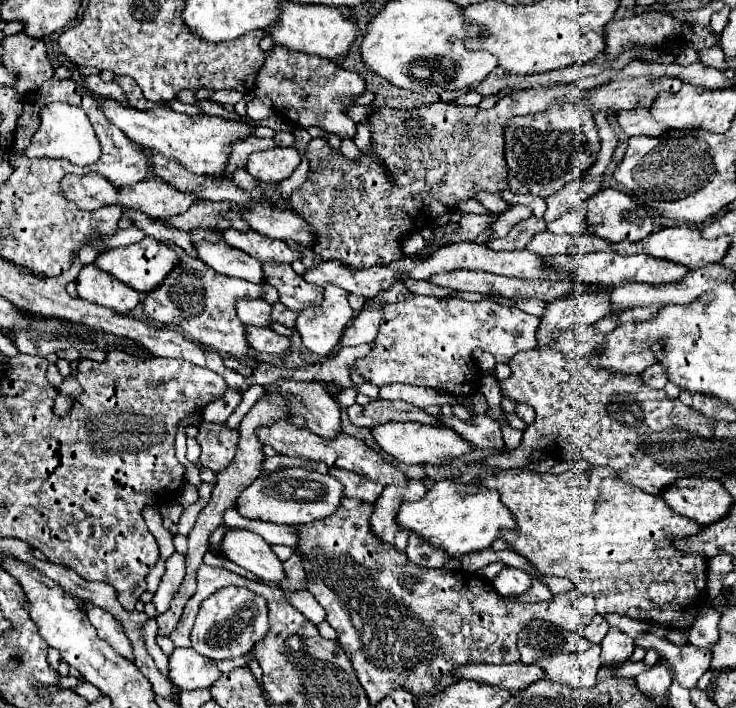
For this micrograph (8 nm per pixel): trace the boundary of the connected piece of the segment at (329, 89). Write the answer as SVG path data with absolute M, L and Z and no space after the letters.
M274 46L270 54L266 54L266 62L262 72L258 74L254 94L258 98L270 98L276 112L284 114L290 122L300 128L318 126L328 134L344 138L354 138L356 124L346 116L346 108L354 104L354 100L364 92L366 84L358 72L344 70L342 66L318 58L308 56L304 52L290 50L286 46Z

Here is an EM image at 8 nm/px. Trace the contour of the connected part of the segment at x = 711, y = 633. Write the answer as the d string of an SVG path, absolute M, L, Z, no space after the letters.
M710 608L700 618L696 618L692 628L688 630L688 642L704 650L710 650L710 646L718 640L718 622L720 614L714 608Z

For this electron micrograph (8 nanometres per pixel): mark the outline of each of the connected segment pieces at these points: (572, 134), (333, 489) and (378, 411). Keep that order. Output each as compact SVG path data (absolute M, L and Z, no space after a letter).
M556 102L546 112L514 116L504 126L504 140L504 156L510 172L530 190L530 194L540 198L548 198L564 184L584 176L600 150L594 112L586 102Z
M286 468L278 472L268 472L256 478L238 498L238 512L250 520L274 522L274 524L310 524L332 516L342 500L342 484L328 474L308 472L302 468Z
M376 400L366 406L354 404L348 408L348 418L354 426L364 426L364 428L374 428L386 422L420 422L442 428L446 426L436 416L426 414L422 408L408 404L404 400Z

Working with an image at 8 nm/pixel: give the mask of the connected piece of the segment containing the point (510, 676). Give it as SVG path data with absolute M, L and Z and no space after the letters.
M472 664L472 666L460 666L454 670L454 674L462 680L476 680L492 686L500 686L506 690L522 690L536 680L542 680L542 668L536 664Z

